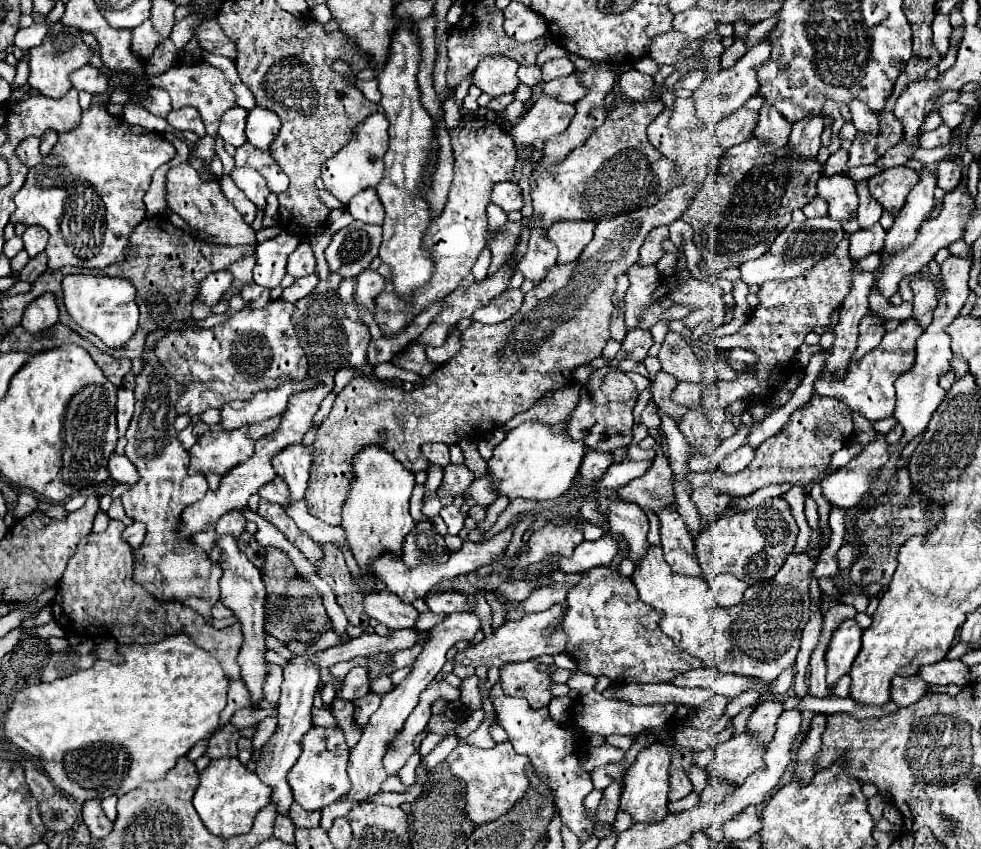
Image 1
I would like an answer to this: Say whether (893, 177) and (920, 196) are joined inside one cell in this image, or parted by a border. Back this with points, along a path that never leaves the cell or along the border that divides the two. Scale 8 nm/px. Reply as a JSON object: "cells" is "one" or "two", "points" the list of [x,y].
{"cells":"two","points":[[894,217],[896,217],[896,214],[906,203],[912,188],[918,185],[921,171]]}

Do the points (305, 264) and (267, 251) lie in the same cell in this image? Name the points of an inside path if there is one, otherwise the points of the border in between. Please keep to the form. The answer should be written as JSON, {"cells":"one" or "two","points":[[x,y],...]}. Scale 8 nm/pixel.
{"cells":"two","points":[[287,273],[288,256],[298,247],[298,244],[300,243],[301,239]]}

